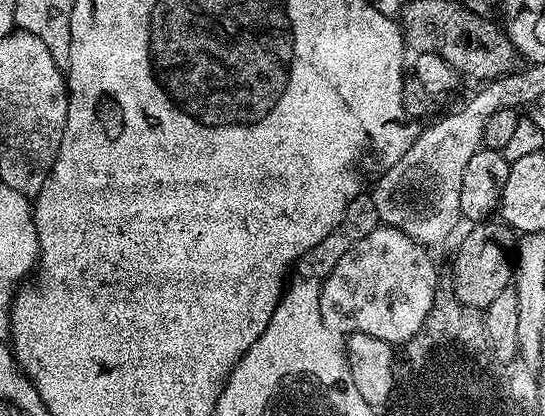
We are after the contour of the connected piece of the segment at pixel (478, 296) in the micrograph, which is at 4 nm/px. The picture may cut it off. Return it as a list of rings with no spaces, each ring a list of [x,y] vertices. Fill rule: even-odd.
[[[481,221],[470,227],[473,228],[462,237],[457,256],[453,259],[451,291],[468,307],[484,309],[499,297],[499,293],[503,293],[505,287],[510,286],[514,270],[510,248],[515,243],[515,232],[509,224],[500,221]],[[505,247],[509,247],[509,251]]]

